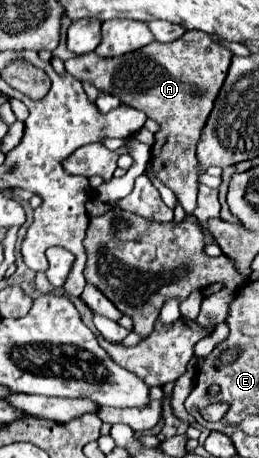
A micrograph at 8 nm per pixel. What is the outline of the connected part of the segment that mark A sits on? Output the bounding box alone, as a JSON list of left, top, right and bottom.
[64,31,232,217]

